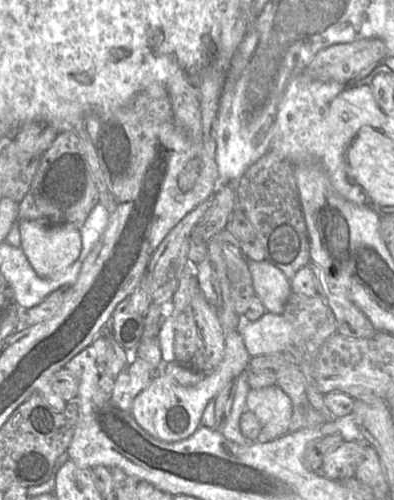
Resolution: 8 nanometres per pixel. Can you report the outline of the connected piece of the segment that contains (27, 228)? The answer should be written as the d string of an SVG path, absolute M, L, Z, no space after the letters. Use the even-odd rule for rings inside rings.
M27 219L18 221L21 235L20 247L39 277L43 279L55 277L74 263L80 256L82 240L80 229L76 226L72 224L45 226Z

